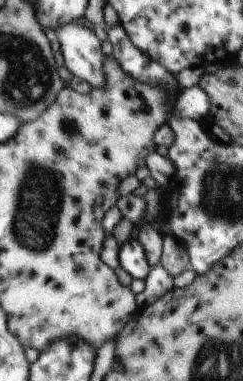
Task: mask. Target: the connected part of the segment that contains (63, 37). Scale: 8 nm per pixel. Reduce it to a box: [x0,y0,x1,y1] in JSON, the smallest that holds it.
[53,21,107,88]

